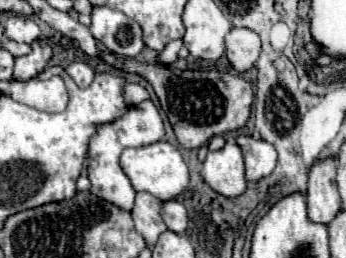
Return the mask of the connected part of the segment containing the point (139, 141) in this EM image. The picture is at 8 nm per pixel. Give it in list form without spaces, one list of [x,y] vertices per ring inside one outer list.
[[[144,100],[142,104],[136,104],[136,106],[130,106],[128,112],[110,122],[110,124],[104,124],[98,128],[98,134],[92,138],[90,142],[90,156],[88,156],[88,178],[92,182],[92,188],[90,192],[106,202],[112,202],[116,204],[118,208],[122,210],[132,210],[134,206],[134,188],[130,184],[130,180],[126,178],[126,174],[122,172],[120,164],[118,164],[118,158],[120,158],[120,152],[122,148],[128,148],[128,146],[142,146],[142,144],[152,144],[152,142],[158,142],[164,138],[164,126],[162,126],[162,118],[156,110],[156,106],[150,102],[150,100]]]

